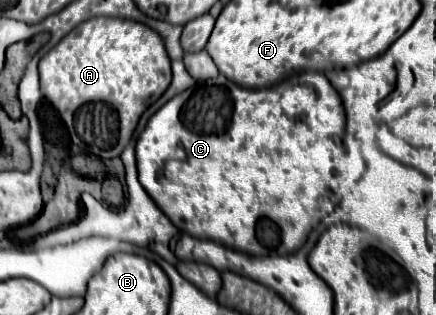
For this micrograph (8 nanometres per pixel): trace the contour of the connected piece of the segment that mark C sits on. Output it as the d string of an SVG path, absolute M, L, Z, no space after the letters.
M309 71L299 73L295 77L289 77L281 81L275 87L269 89L245 89L235 85L233 81L219 75L217 79L197 83L195 87L183 91L181 95L167 101L147 123L145 131L141 133L137 141L137 171L139 171L139 183L147 191L147 195L157 203L157 207L171 219L171 223L199 239L211 239L215 243L221 243L223 247L247 253L247 255L287 255L299 249L305 241L311 229L319 223L319 189L327 189L327 179L333 175L333 167L345 159L343 149L343 133L345 133L345 111L341 107L341 97L337 91L333 91L333 85L327 81L323 73Z

